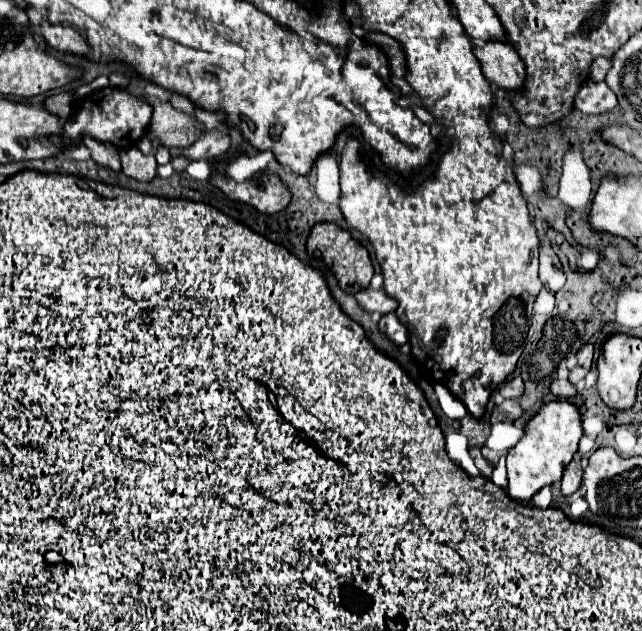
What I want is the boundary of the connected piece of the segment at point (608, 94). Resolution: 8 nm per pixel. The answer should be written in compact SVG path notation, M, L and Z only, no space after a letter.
M587 80L575 98L575 108L585 114L607 114L615 106L617 98L605 82Z

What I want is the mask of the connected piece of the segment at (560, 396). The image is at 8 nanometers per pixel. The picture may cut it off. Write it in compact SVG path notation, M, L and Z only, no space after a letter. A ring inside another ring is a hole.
M556 379L555 382L551 384L550 391L553 392L553 396L555 396L557 400L569 400L569 398L573 398L573 396L577 394L575 386L573 386L569 380L564 379Z

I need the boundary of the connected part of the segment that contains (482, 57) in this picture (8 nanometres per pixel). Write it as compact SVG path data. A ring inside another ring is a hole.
M491 40L489 44L473 46L473 54L477 56L483 76L489 82L495 82L499 88L505 90L521 88L525 78L525 66L511 44Z

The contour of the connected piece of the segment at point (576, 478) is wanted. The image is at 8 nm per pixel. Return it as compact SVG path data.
M571 462L565 472L563 472L563 480L561 480L561 494L569 496L573 492L577 492L581 488L581 478L583 478L583 466L579 462Z

